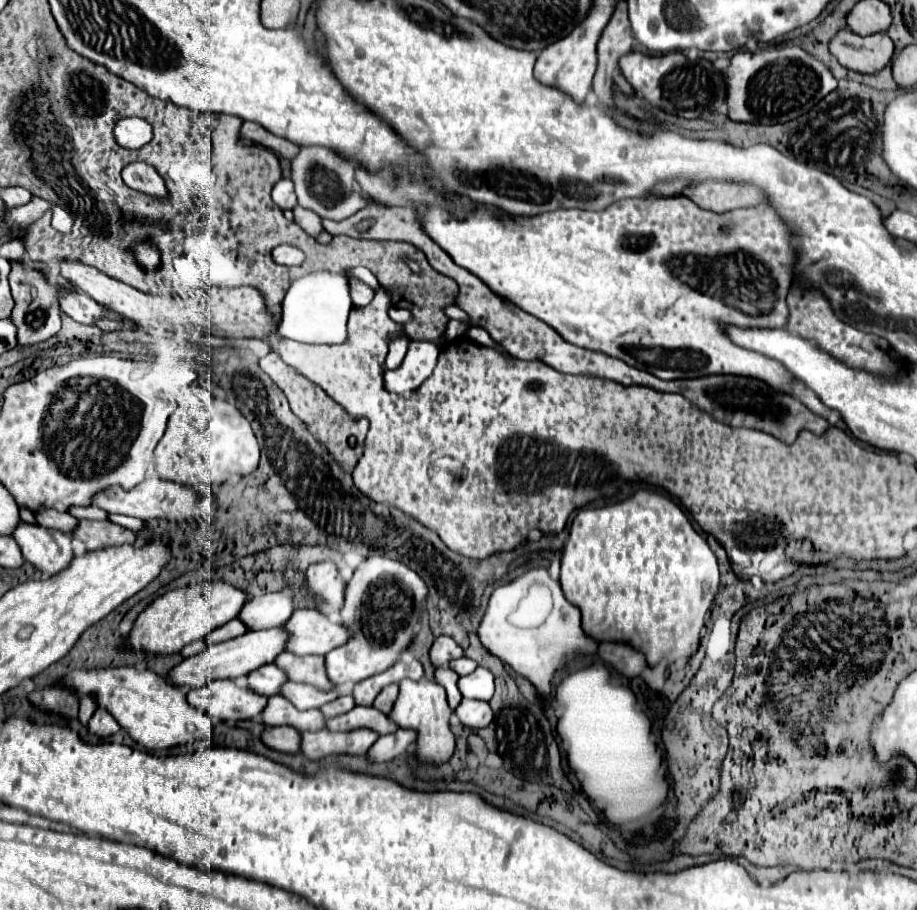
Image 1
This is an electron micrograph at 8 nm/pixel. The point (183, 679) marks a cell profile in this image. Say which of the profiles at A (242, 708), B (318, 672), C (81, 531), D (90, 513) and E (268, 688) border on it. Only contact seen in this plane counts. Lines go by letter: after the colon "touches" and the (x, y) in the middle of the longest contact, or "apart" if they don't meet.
A: touches (211, 681)
B: touches (278, 655)
C: apart
D: apart
E: touches (258, 667)

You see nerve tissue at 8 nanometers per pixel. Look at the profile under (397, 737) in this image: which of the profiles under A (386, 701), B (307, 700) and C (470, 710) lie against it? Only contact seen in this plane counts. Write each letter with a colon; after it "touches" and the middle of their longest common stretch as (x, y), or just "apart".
A: apart
B: apart
C: apart

